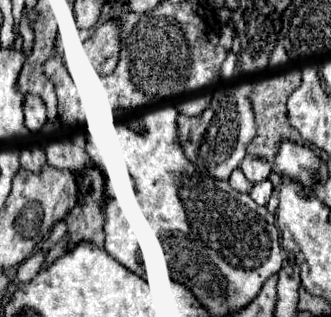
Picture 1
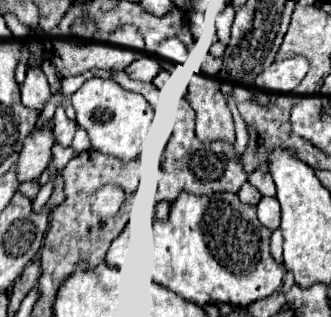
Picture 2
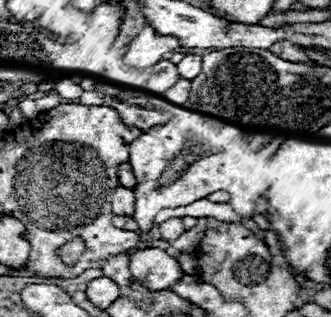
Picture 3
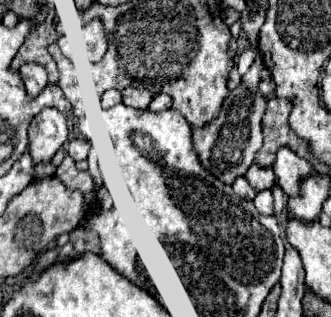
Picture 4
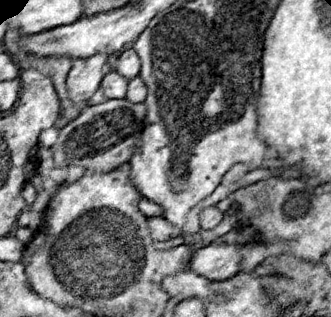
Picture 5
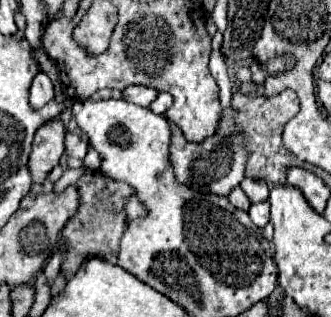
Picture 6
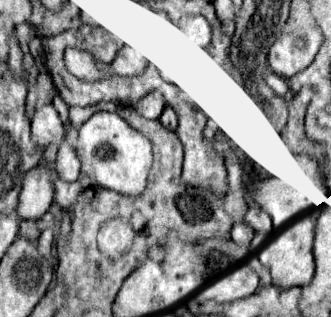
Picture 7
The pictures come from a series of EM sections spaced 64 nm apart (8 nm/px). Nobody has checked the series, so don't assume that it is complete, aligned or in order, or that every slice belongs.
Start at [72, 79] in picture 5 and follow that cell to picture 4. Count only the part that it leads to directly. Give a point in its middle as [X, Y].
[290, 170]

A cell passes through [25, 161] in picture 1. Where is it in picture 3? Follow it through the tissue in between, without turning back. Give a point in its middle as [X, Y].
[189, 263]

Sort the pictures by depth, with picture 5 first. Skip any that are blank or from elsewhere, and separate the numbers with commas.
5, 3, 4, 1, 6, 2, 7

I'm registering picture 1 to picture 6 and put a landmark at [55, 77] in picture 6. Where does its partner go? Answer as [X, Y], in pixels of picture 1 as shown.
[49, 106]

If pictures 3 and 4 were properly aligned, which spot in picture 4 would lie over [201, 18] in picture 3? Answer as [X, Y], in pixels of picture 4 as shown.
[310, 218]

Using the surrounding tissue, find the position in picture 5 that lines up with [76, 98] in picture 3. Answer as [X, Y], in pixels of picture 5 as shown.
[59, 181]

